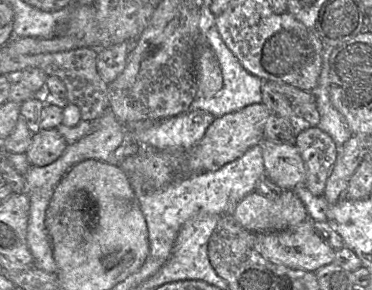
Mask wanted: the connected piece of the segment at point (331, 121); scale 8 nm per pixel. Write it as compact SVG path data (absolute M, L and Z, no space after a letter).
M324 45L324 59L322 64L322 71L319 77L318 84L316 88L312 91L316 99L317 109L320 115L320 120L317 125L319 129L326 132L334 141L335 145L340 148L344 143L351 137L350 132L344 117L334 108L331 103L329 89L328 89L328 75L329 75L329 56L325 55L325 45Z

